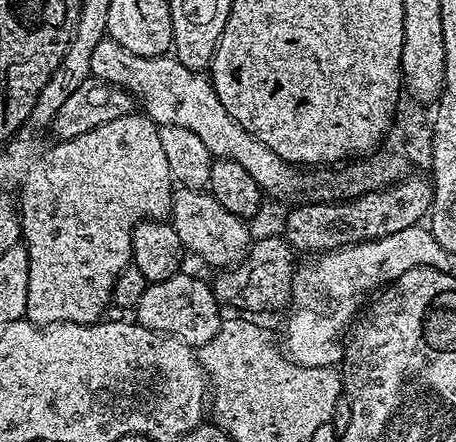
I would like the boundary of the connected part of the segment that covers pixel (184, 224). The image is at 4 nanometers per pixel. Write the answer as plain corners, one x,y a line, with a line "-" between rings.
179,187
174,190
169,224
177,231
188,254
196,253
205,264
216,265
219,271
238,265
246,257
253,240
244,218
233,215
233,211
225,211
210,192
201,189

